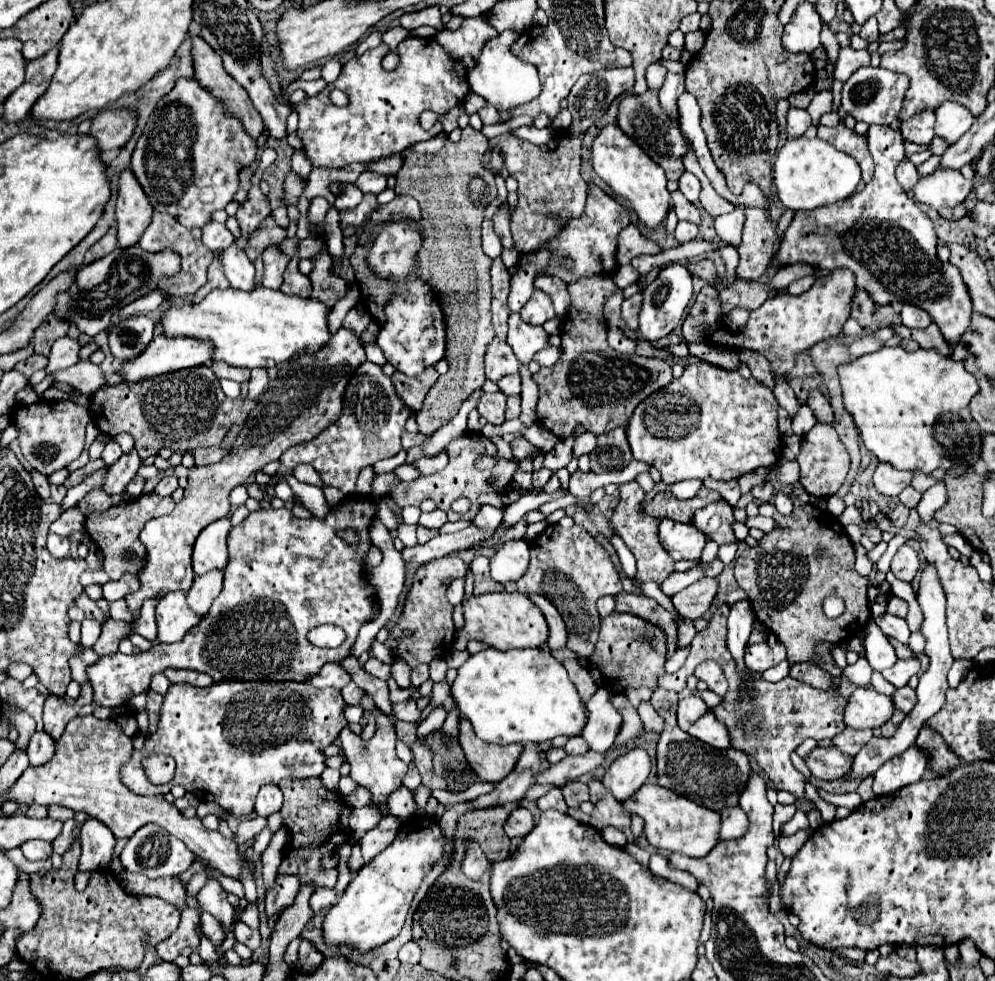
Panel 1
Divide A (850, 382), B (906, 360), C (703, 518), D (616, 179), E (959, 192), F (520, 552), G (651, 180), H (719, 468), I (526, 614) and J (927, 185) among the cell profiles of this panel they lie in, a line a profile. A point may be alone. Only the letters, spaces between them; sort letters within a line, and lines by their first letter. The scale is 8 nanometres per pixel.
A B
C
D G
E J
F
H
I

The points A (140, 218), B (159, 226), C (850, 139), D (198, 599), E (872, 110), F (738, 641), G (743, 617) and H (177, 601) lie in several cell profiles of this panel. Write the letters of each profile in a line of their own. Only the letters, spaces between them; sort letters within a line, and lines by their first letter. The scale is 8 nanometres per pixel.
A
B
C
D
E
F G
H

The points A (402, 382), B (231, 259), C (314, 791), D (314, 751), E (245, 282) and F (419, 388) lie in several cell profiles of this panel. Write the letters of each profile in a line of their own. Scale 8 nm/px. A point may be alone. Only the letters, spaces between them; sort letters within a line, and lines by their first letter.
A F
B E
C
D

